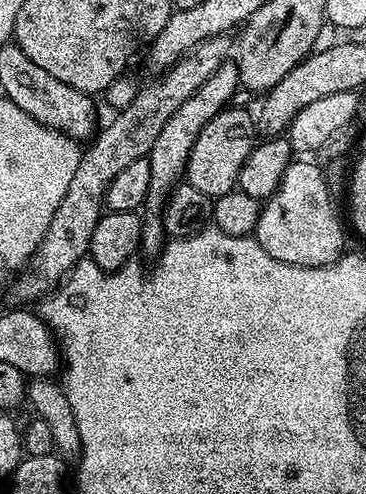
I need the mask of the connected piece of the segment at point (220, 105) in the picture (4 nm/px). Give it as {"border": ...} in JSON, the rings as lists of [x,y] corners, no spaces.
{"border":[[[231,60],[223,62],[221,68],[217,68],[217,72],[213,72],[213,76],[209,76],[209,80],[205,80],[205,84],[201,84],[201,88],[197,88],[197,92],[193,92],[193,96],[189,96],[189,100],[185,100],[181,108],[177,108],[177,112],[173,112],[165,128],[161,128],[157,140],[153,140],[153,148],[146,156],[149,160],[149,188],[147,198],[142,204],[142,209],[147,210],[147,214],[142,215],[143,241],[141,243],[142,249],[144,251],[147,249],[151,256],[158,255],[165,245],[163,213],[172,190],[184,181],[189,152],[193,152],[193,144],[197,144],[197,136],[201,136],[201,128],[205,128],[205,124],[213,120],[213,116],[228,109],[230,102],[227,101],[234,96],[235,90],[239,89],[238,65]]]}

